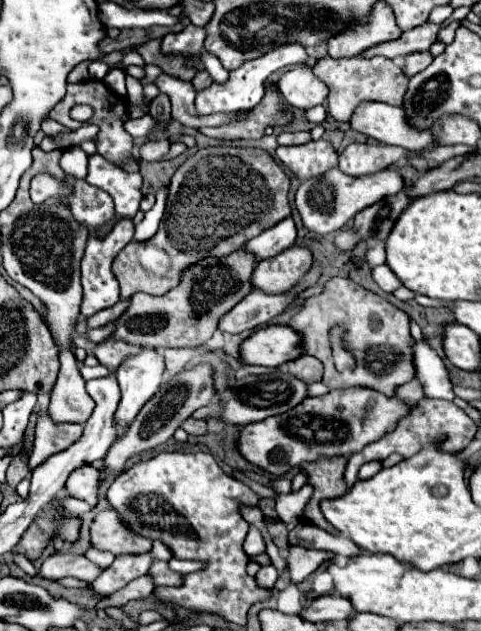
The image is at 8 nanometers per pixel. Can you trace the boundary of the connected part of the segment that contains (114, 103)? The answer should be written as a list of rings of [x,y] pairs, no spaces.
[[[89,79],[89,81],[81,81],[81,83],[67,83],[67,95],[51,109],[49,117],[55,119],[57,123],[69,127],[69,129],[77,129],[81,127],[83,123],[79,121],[73,121],[69,117],[69,109],[77,103],[87,103],[95,109],[95,115],[89,123],[97,125],[99,127],[99,133],[95,137],[95,145],[97,145],[97,153],[103,155],[107,161],[115,163],[117,167],[121,167],[123,171],[139,171],[139,161],[133,159],[131,151],[133,151],[133,137],[125,131],[125,121],[127,121],[127,107],[125,107],[125,101],[119,99],[115,93],[109,91],[109,87],[103,83],[103,81],[97,81],[97,79]]]

